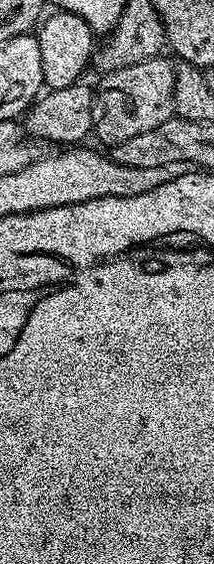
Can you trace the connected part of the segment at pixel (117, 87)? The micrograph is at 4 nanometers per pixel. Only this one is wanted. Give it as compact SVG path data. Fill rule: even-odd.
M159 56L103 73L96 85L96 138L98 134L105 144L123 142L175 117L174 67L173 61Z

